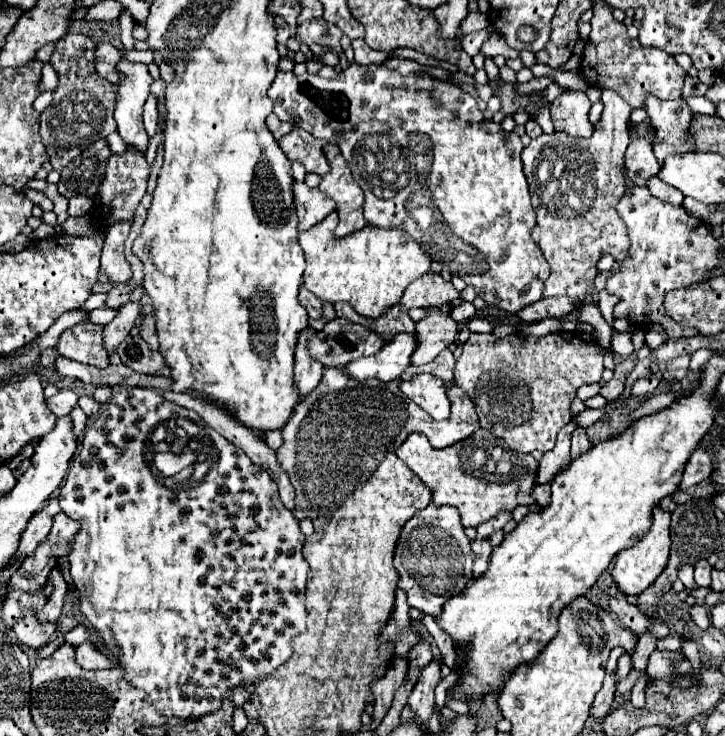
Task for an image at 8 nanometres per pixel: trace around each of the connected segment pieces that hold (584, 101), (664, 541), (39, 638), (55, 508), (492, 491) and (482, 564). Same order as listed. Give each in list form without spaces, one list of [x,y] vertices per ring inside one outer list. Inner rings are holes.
[[[568,90],[552,102],[552,122],[554,130],[568,132],[574,138],[588,138],[594,132],[594,126],[588,120],[590,100],[586,92]]]
[[[654,508],[652,512],[652,526],[648,528],[648,532],[632,546],[622,550],[614,564],[612,564],[612,576],[614,582],[618,584],[618,588],[624,594],[640,594],[642,590],[646,590],[658,576],[660,572],[666,568],[668,564],[668,554],[670,554],[670,512],[662,510],[662,508]]]
[[[30,614],[30,616],[24,616],[22,620],[18,620],[12,630],[22,646],[32,648],[32,650],[40,650],[42,646],[46,646],[54,638],[58,626],[56,624],[42,624],[42,622],[38,622],[36,616]]]
[[[52,498],[36,516],[32,516],[28,520],[28,526],[20,536],[20,544],[18,544],[18,550],[16,550],[14,558],[30,556],[36,550],[36,546],[46,540],[46,536],[50,534],[50,528],[52,528],[52,520],[58,512],[60,512],[58,500]]]
[[[482,428],[470,438],[456,442],[444,450],[432,448],[424,434],[412,432],[396,450],[396,456],[432,490],[432,502],[438,506],[454,506],[462,516],[462,526],[478,526],[498,510],[514,510],[520,504],[534,504],[530,490],[534,488],[538,462],[530,454],[512,452],[502,446],[490,432]]]
[[[490,538],[486,540],[472,540],[472,550],[476,554],[476,564],[474,564],[474,576],[480,576],[486,568],[488,568],[488,562],[490,562],[490,552],[492,552],[492,544],[490,544]]]

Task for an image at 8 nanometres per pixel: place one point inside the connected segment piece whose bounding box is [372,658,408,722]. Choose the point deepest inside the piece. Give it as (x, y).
(384, 689)

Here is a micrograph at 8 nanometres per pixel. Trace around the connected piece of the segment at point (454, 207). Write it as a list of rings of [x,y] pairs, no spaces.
[[[350,64],[336,80],[322,80],[322,78],[310,76],[310,74],[294,76],[292,72],[286,72],[286,74],[278,72],[274,84],[268,90],[268,96],[272,98],[274,112],[278,114],[278,118],[282,122],[288,122],[288,124],[298,126],[306,132],[312,132],[312,136],[316,136],[316,138],[324,138],[328,142],[334,142],[342,150],[342,156],[344,156],[344,160],[348,162],[348,166],[352,170],[354,182],[364,192],[364,218],[368,220],[368,226],[384,228],[384,230],[398,228],[402,232],[408,232],[420,244],[420,248],[424,248],[424,252],[432,260],[440,262],[442,266],[448,266],[454,276],[460,276],[466,284],[472,284],[476,288],[478,296],[482,296],[490,306],[498,306],[502,310],[508,310],[508,312],[516,314],[520,308],[524,308],[524,304],[532,304],[532,302],[542,298],[544,280],[548,278],[548,262],[544,260],[542,252],[536,248],[534,240],[530,238],[530,230],[534,226],[536,214],[534,214],[534,208],[530,204],[528,186],[526,186],[526,178],[524,178],[524,172],[522,172],[522,160],[520,160],[522,142],[520,142],[520,136],[516,136],[514,132],[506,134],[506,132],[502,132],[502,128],[498,124],[488,122],[482,116],[482,112],[478,110],[476,100],[472,96],[468,96],[466,92],[462,92],[456,84],[438,82],[438,80],[432,80],[432,78],[420,78],[416,74],[398,76],[398,74],[388,72],[384,66]]]

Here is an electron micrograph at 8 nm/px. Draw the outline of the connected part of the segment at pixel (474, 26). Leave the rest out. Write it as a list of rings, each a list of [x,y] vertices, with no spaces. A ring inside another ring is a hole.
[[[474,12],[474,14],[468,14],[462,22],[460,22],[460,30],[462,30],[462,36],[466,36],[468,32],[478,32],[482,28],[488,28],[490,26],[490,20],[486,14],[482,12]]]

